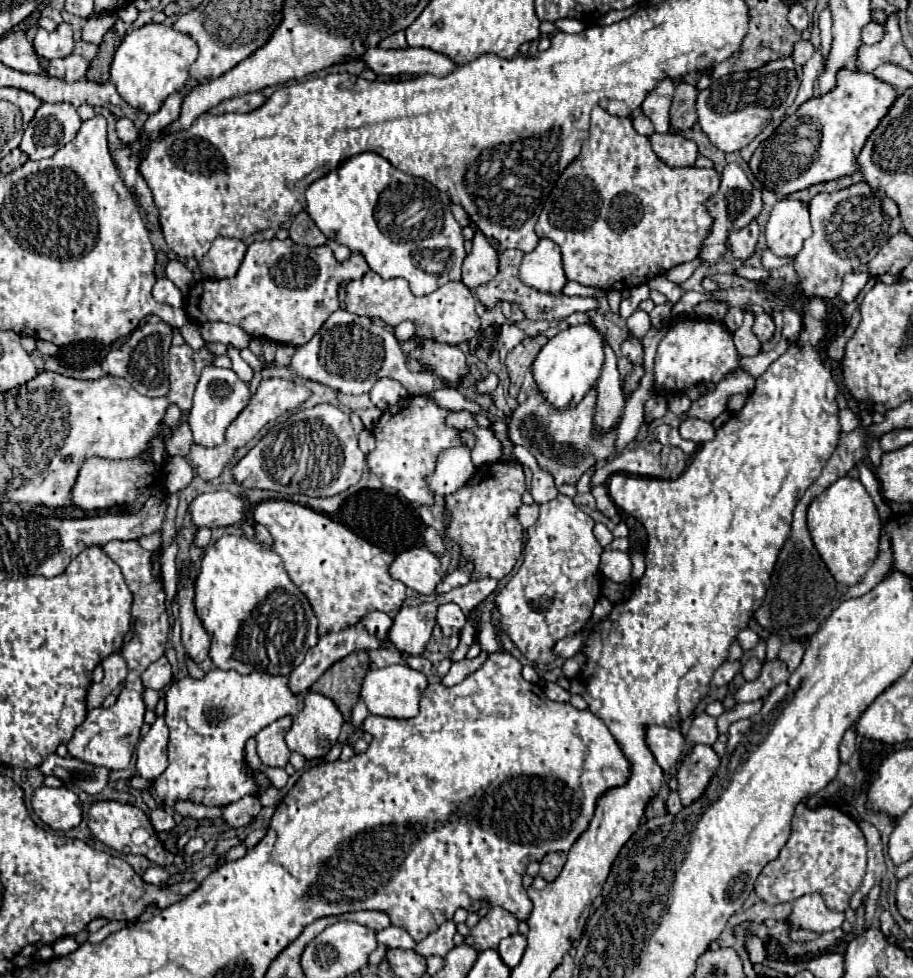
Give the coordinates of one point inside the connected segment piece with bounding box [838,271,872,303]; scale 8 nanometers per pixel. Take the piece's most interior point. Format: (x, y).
(853, 283)

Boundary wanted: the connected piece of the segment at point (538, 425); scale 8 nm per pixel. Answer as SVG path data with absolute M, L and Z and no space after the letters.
M590 389L590 391L586 393L586 397L584 397L576 407L570 407L570 409L562 409L562 411L560 411L560 409L556 409L554 405L550 405L550 403L542 397L542 393L536 393L536 395L528 397L524 403L520 403L520 405L514 409L512 417L510 417L508 435L510 435L512 443L526 447L526 449L536 457L540 469L546 471L546 473L550 473L550 475L554 477L556 487L560 487L560 485L576 485L578 479L580 479L590 467L596 465L596 461L614 457L614 455L618 453L618 451L616 451L616 429L618 429L620 423L616 423L614 427L610 427L610 429L606 429L606 431L602 431L602 429L596 427L596 423L594 423L596 397L598 397L598 395L596 395L596 389Z

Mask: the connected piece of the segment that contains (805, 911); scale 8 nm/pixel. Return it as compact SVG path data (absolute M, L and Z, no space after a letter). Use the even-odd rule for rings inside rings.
M812 893L812 895L802 895L800 899L794 901L788 921L792 921L798 927L812 929L816 933L826 933L838 929L844 923L844 913L828 909L826 903L822 901L822 895Z

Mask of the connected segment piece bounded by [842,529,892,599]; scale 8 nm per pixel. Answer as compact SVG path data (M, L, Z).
M882 529L882 537L880 537L880 555L878 555L878 559L876 559L874 565L868 569L866 577L864 577L858 585L850 587L850 589L842 595L842 599L862 597L862 595L866 595L870 589L874 589L874 585L878 585L878 583L882 581L882 577L890 571L890 567L892 567L890 541L888 541L888 537L886 537L886 533L884 533L884 529Z

